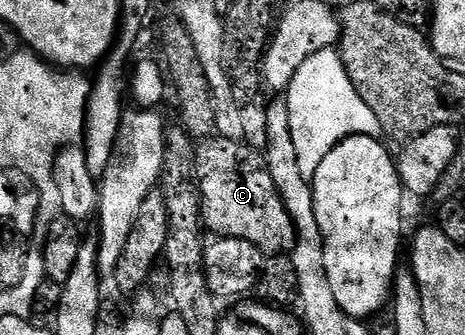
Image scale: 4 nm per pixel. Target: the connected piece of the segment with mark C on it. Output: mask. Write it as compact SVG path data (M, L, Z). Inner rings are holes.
M216 135L202 140L196 146L197 151L197 180L201 187L201 220L204 228L209 229L218 238L230 237L231 239L247 239L247 243L251 243L255 247L259 247L261 252L266 255L285 255L293 248L293 224L291 223L291 215L287 215L287 207L283 203L283 199L279 195L279 191L275 187L275 179L271 179L271 171L265 166L265 159L260 148L252 149L249 143L245 141L232 141L226 137L218 137Z

